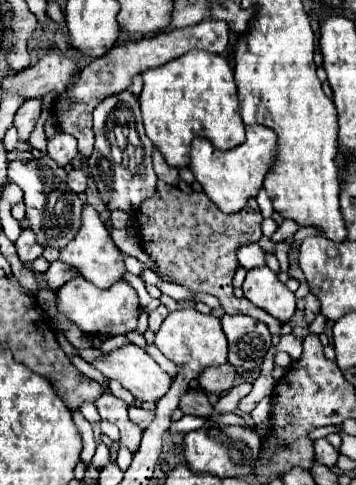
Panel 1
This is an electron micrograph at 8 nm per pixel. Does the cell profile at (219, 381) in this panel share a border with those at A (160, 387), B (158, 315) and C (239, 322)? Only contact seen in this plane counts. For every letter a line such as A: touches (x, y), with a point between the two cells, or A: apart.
A: apart
B: apart
C: touches (234, 364)

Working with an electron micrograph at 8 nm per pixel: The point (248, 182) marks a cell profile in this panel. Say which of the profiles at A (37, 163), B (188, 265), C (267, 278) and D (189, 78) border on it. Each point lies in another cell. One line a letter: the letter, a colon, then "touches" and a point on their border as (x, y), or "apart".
A: apart
B: touches (221, 209)
C: apart
D: touches (213, 144)

